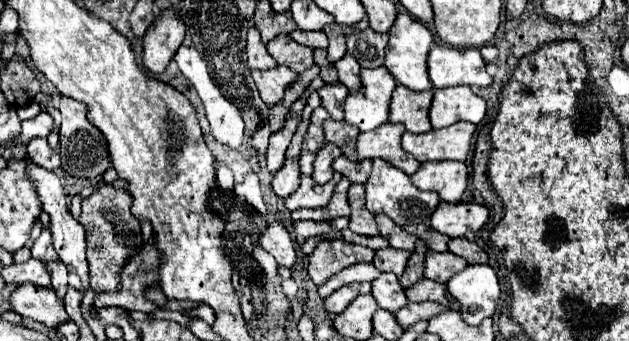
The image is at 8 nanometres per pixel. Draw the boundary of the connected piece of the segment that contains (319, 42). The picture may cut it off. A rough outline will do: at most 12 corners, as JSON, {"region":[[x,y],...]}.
{"region":[[294,30],[292,40],[308,48],[328,48],[324,32]]}

